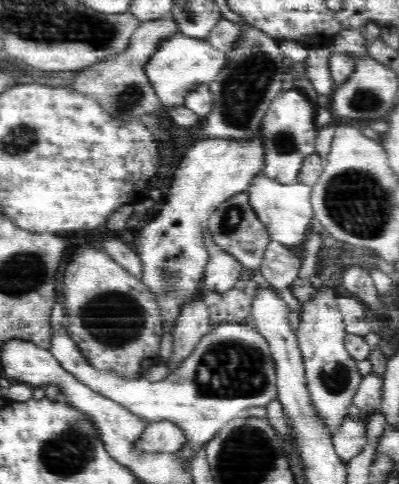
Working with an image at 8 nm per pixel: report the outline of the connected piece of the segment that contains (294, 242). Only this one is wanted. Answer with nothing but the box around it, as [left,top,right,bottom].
[248,176,313,251]

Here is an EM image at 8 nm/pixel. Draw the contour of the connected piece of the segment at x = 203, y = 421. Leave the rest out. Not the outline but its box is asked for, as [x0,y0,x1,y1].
[53,321,279,458]

